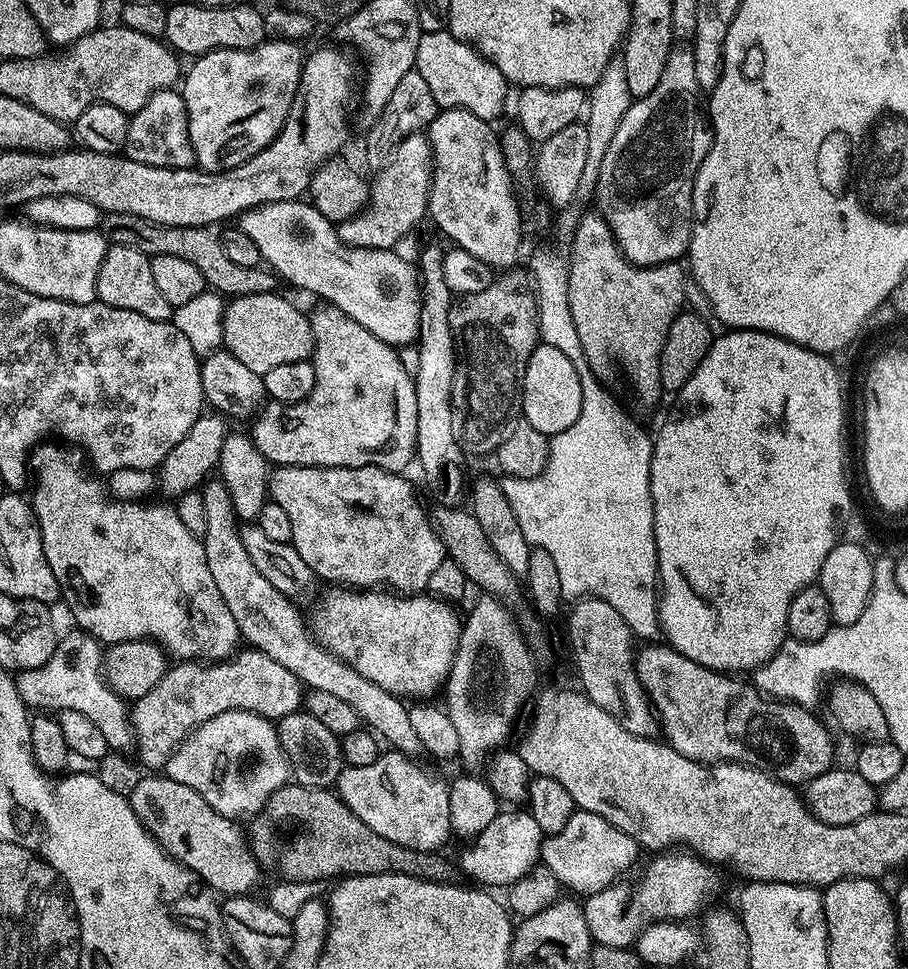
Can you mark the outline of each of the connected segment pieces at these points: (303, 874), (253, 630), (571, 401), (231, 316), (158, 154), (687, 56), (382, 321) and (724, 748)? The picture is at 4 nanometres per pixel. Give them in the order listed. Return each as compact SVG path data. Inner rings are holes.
M289 782L277 789L251 820L250 849L256 863L265 873L273 872L292 884L312 884L331 876L378 874L406 874L435 884L451 884L457 879L457 865L440 856L444 854L410 850L410 846L398 846L398 842L382 838L343 804L335 791L326 788L304 788Z
M212 478L203 485L202 493L206 508L206 530L202 537L204 549L206 550L206 566L210 566L210 575L214 577L214 586L218 586L218 594L222 594L222 602L230 609L230 615L234 617L234 622L240 631L240 639L245 645L251 646L255 651L266 654L274 658L274 662L286 666L294 678L298 678L301 685L308 690L327 690L329 694L334 694L340 701L346 702L354 710L363 723L369 729L374 730L389 749L400 752L403 756L411 758L421 755L422 749L418 742L418 734L410 723L409 705L399 696L394 696L382 690L382 686L374 686L368 678L362 678L360 674L348 664L337 659L332 652L324 649L316 637L306 627L306 622L300 618L296 608L289 597L282 595L262 574L258 574L258 569L254 567L254 562L250 562L250 554L246 554L246 546L242 546L238 520L232 509L230 494L226 490L224 483L218 478Z
M543 342L537 344L534 354L530 354L530 362L524 371L522 387L518 393L519 407L524 407L523 420L530 422L534 430L542 430L544 436L551 438L574 426L583 401L582 382L570 358L566 358L566 354L554 346Z
M263 292L249 296L237 296L227 301L224 310L223 347L242 366L254 370L254 374L264 377L274 366L282 362L307 360L312 355L312 321L304 316L287 300L276 292Z
M179 91L155 92L146 102L146 106L142 106L142 110L131 113L123 155L128 156L134 162L142 162L159 168L191 168L196 164L196 155L188 137L188 115L184 97Z
M677 47L668 56L658 86L654 86L650 94L633 99L622 122L618 122L618 130L614 130L614 138L610 138L606 158L602 158L594 193L595 211L612 232L620 253L639 268L679 261L688 251L692 237L694 180L712 145L710 124L702 111L700 96L702 90L694 74L694 54L687 47Z
M307 199L283 200L262 208L249 208L239 217L238 227L258 246L260 259L281 281L289 280L296 288L305 288L321 301L342 310L354 322L366 326L382 342L408 346L419 337L420 317L424 315L422 280L417 269L387 248L349 248L340 240L337 225L326 219Z
M663 646L664 648L644 648L635 653L634 656L634 674L640 680L640 688L648 696L651 705L658 717L659 727L662 732L668 736L667 743L672 745L672 748L686 758L698 761L699 764L713 765L721 762L729 764L746 764L755 766L761 770L766 769L768 775L773 776L775 780L780 780L783 784L790 784L793 786L804 786L809 781L818 778L819 775L833 767L832 761L832 736L824 729L824 724L818 717L812 713L807 707L791 703L786 700L774 700L764 695L759 688L753 686L751 683L743 684L743 679L737 678L732 674L725 674L723 672L715 672L712 668L702 666L698 662L694 662L690 658L686 658L686 654L682 654L677 648L671 646Z

